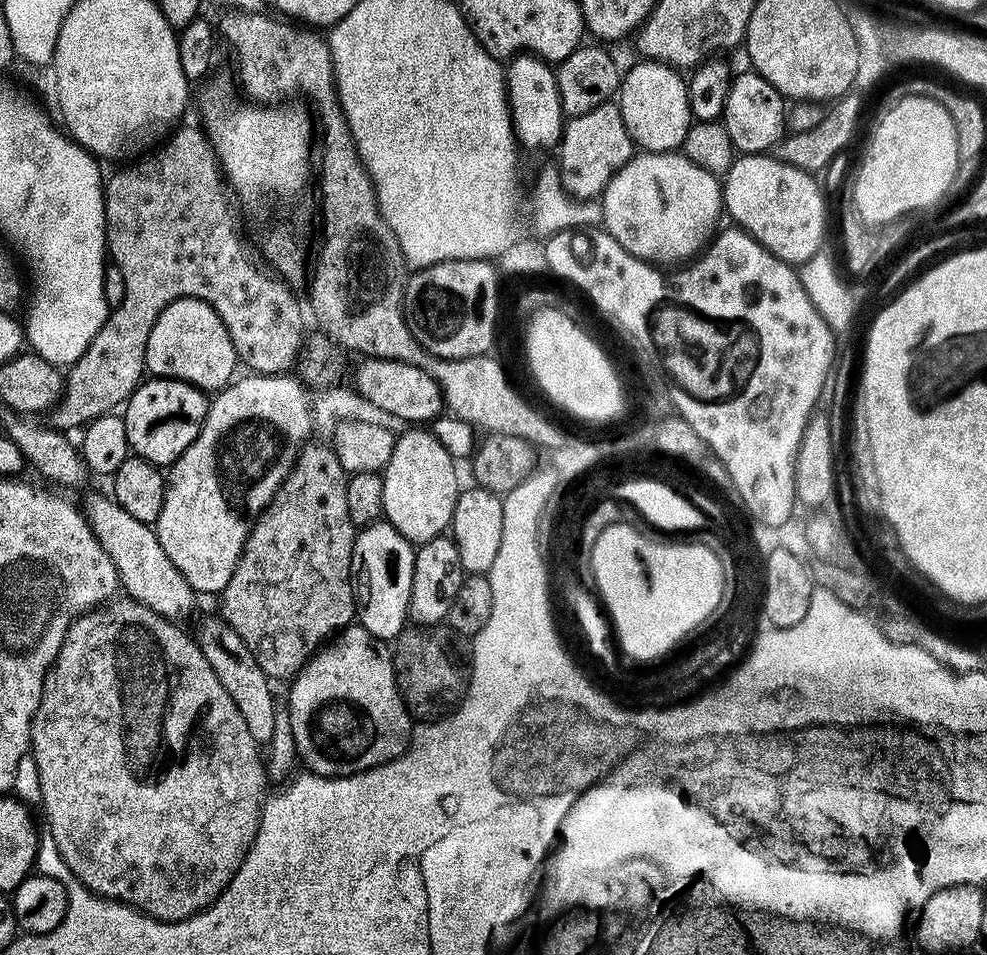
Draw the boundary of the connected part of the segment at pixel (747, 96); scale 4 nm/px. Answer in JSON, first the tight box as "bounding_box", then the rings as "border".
{"bounding_box":[722,70,786,154],"border":[[[755,70],[747,71],[741,76],[731,77],[722,123],[737,153],[768,154],[786,135],[786,100],[775,86],[766,82],[766,78],[759,76]]]}

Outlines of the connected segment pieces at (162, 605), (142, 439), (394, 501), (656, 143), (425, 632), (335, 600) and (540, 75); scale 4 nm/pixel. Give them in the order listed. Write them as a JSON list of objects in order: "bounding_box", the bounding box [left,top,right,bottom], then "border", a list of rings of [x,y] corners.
[{"bounding_box":[82,495,198,618],"border":[[[111,495],[105,496],[88,496],[82,503],[82,511],[88,519],[88,525],[92,528],[92,532],[98,538],[98,542],[102,546],[102,550],[106,550],[106,554],[110,554],[110,562],[114,562],[116,567],[116,579],[119,587],[124,588],[129,597],[137,600],[139,604],[144,604],[150,610],[154,610],[160,616],[169,618],[180,618],[183,612],[188,612],[195,606],[198,600],[197,593],[192,591],[192,587],[186,582],[186,578],[182,578],[182,574],[174,562],[170,562],[170,558],[166,558],[166,550],[162,550],[162,542],[158,542],[155,527],[138,522],[138,518],[134,518],[130,514],[126,514],[126,510],[122,510],[122,506]]]},{"bounding_box":[122,379,209,465],"border":[[[145,379],[137,384],[122,408],[129,449],[154,465],[172,465],[200,433],[209,403],[209,397],[201,389],[185,380]]]},{"bounding_box":[382,426,458,542],"border":[[[420,426],[413,428],[416,428],[413,432],[396,436],[388,464],[382,470],[382,516],[408,541],[423,542],[443,533],[451,525],[458,495],[456,464],[454,457],[443,448],[431,431],[423,432]]]},{"bounding_box":[618,58,694,152],"border":[[[647,58],[623,73],[618,93],[620,117],[626,122],[633,145],[645,152],[675,152],[694,123],[688,80],[670,64]]]},{"bounding_box":[390,622,470,718],"border":[[[447,622],[404,626],[396,632],[390,644],[392,668],[396,671],[396,685],[409,712],[416,718],[440,718],[451,713],[463,701],[470,683],[470,648],[461,633]]]},{"bounding_box":[219,443,358,681],"border":[[[305,443],[302,451],[297,455],[294,461],[294,467],[285,475],[280,488],[272,495],[272,499],[268,501],[264,512],[260,517],[251,521],[248,529],[248,536],[244,539],[244,548],[240,551],[240,557],[236,562],[236,569],[230,574],[230,578],[226,582],[223,592],[219,593],[220,600],[219,615],[234,630],[234,634],[238,634],[238,638],[242,638],[242,642],[246,642],[248,649],[254,654],[254,658],[258,662],[258,666],[262,666],[262,670],[273,681],[284,680],[296,675],[296,673],[307,663],[308,657],[317,651],[335,633],[341,628],[348,627],[353,623],[356,615],[355,599],[352,596],[351,579],[348,577],[350,570],[352,542],[358,531],[357,525],[352,523],[349,511],[346,508],[346,492],[348,476],[336,453],[332,451],[327,443],[311,444]]]},{"bounding_box":[505,53,566,152],"border":[[[529,53],[514,56],[509,64],[505,71],[505,80],[517,143],[525,151],[528,149],[532,152],[542,152],[550,148],[555,149],[559,145],[566,123],[555,69],[547,61]]]}]

